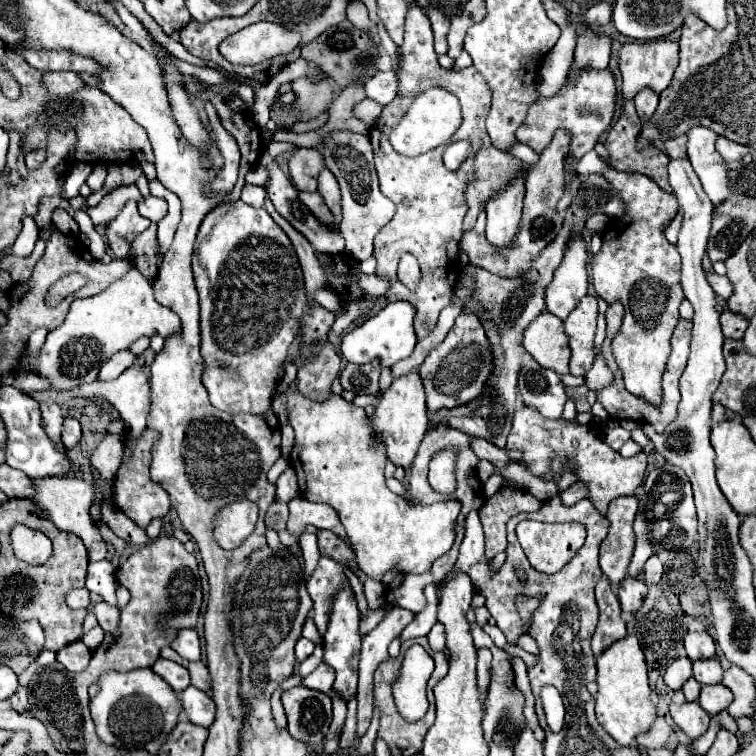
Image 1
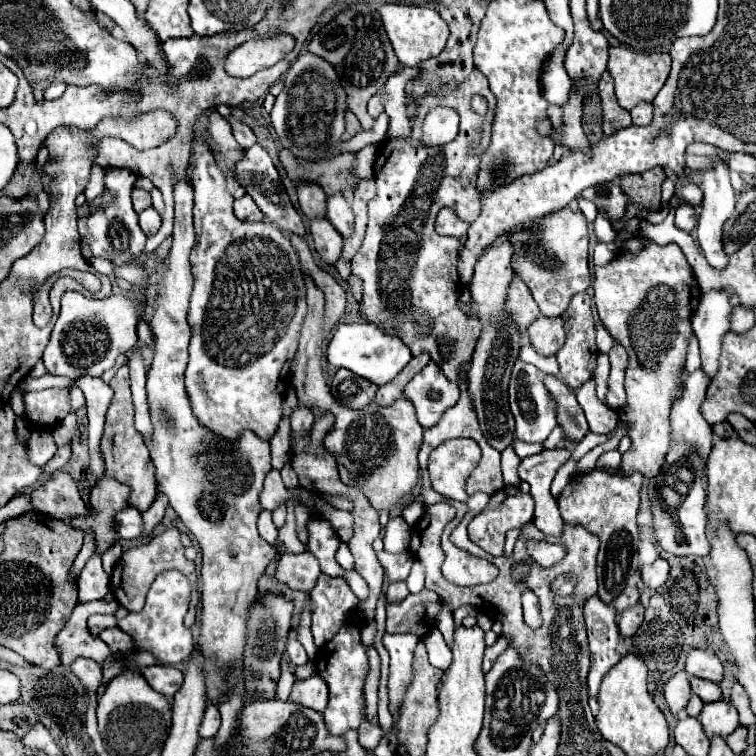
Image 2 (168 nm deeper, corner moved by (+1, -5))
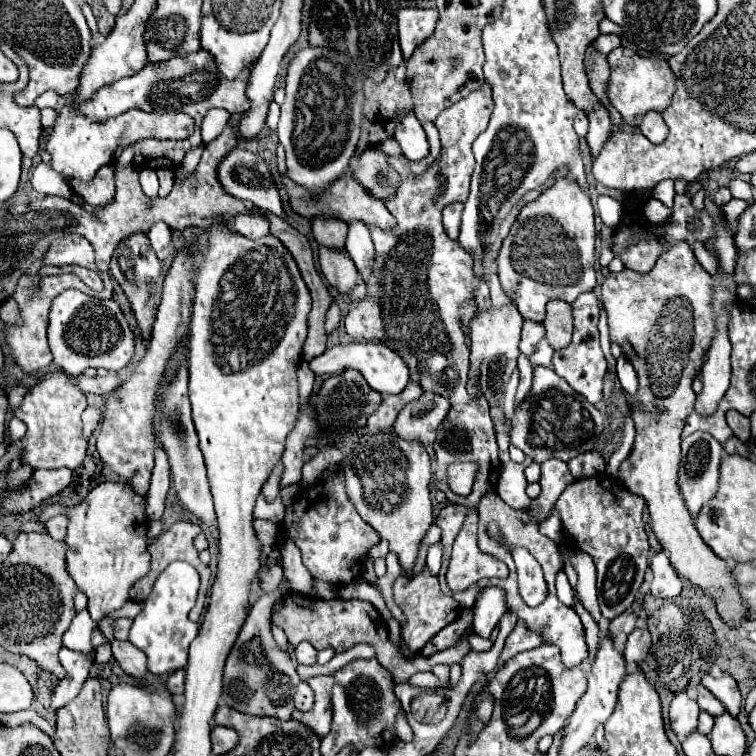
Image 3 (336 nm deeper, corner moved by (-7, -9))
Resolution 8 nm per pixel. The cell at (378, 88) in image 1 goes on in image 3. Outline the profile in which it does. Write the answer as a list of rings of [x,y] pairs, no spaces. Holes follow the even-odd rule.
[[[405,113],[395,127],[395,141],[401,145],[401,151],[411,161],[421,161],[429,155],[429,143],[425,131],[415,117],[415,113]]]

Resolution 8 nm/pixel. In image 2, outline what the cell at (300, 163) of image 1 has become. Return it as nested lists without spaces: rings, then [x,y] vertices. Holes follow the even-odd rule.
[[[299,183],[299,205],[307,219],[319,219],[327,215],[327,195],[321,187],[313,183]]]

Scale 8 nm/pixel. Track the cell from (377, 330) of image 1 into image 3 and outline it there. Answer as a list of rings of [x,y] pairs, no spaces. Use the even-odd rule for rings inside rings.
[[[353,341],[347,345],[335,345],[335,347],[327,349],[323,355],[311,359],[309,367],[315,371],[315,375],[335,375],[345,369],[357,369],[365,377],[365,381],[381,395],[385,395],[385,393],[395,395],[395,393],[403,391],[405,385],[409,383],[409,367],[401,359],[401,355],[377,341]]]

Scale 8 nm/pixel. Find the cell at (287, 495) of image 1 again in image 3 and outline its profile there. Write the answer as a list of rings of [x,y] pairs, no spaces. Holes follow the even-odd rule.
[[[281,539],[279,549],[283,555],[283,571],[285,571],[285,577],[291,581],[291,589],[303,595],[311,595],[313,591],[311,573],[305,569],[301,561],[301,551],[295,547],[291,539]]]

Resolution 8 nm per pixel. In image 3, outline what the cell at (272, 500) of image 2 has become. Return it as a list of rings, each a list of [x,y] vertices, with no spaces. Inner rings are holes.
[[[263,495],[257,497],[255,519],[269,519],[269,521],[275,521],[277,525],[281,525],[283,517],[285,517],[285,503],[281,497],[277,497],[275,501],[267,501]]]

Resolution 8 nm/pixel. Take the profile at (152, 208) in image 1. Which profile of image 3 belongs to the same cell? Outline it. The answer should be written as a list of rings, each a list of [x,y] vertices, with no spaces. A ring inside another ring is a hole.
[[[157,221],[157,223],[149,229],[147,237],[149,237],[151,247],[155,249],[155,253],[157,253],[159,259],[165,259],[165,257],[171,253],[171,245],[169,245],[169,241],[171,241],[171,229],[169,229],[167,223]]]

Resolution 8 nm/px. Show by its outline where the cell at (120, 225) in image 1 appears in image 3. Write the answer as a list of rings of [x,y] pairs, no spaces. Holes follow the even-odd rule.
[[[133,233],[129,237],[125,237],[117,247],[115,247],[115,253],[111,257],[111,267],[109,267],[109,273],[119,281],[119,285],[123,287],[125,295],[129,297],[131,301],[131,309],[135,311],[135,317],[139,321],[139,327],[143,331],[143,339],[147,341],[149,339],[149,333],[151,333],[151,325],[153,325],[153,307],[151,307],[151,291],[153,291],[153,285],[157,283],[159,275],[161,275],[161,261],[157,259],[155,251],[151,249],[149,241],[147,241],[147,235],[145,233]]]

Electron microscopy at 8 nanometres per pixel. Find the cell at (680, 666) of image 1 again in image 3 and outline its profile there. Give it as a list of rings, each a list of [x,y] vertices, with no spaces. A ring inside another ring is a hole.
[[[681,691],[671,701],[671,729],[677,733],[679,741],[683,741],[691,731],[697,729],[697,717],[699,717],[699,705],[695,699],[687,695],[687,691]]]

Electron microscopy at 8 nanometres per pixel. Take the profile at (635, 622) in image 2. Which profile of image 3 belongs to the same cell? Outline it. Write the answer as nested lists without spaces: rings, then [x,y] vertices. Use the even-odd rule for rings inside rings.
[[[643,627],[643,629],[633,629],[627,637],[627,647],[623,651],[625,659],[627,661],[635,661],[635,663],[641,663],[645,657],[647,657],[647,651],[651,647],[651,635],[649,635],[649,629]]]

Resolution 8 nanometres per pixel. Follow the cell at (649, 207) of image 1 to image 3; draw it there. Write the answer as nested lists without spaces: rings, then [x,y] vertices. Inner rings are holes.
[[[681,241],[669,251],[665,251],[657,259],[655,267],[645,275],[629,269],[621,273],[609,273],[601,285],[601,301],[609,319],[611,343],[617,343],[623,349],[625,357],[635,367],[639,377],[639,389],[631,397],[631,417],[635,421],[637,437],[631,455],[619,467],[619,479],[631,493],[641,495],[647,501],[653,531],[661,541],[663,551],[669,553],[669,559],[675,565],[679,577],[687,577],[689,581],[705,589],[709,595],[713,595],[715,587],[721,587],[721,597],[715,597],[717,609],[727,623],[737,625],[741,619],[747,617],[747,613],[731,577],[731,569],[725,561],[715,557],[715,553],[711,553],[711,549],[707,549],[705,541],[699,537],[699,531],[695,529],[691,515],[683,505],[683,497],[677,485],[677,469],[681,461],[681,431],[687,415],[693,411],[695,405],[695,391],[691,383],[699,375],[703,355],[707,353],[709,341],[715,333],[715,313],[711,313],[711,275],[699,265],[691,247]]]

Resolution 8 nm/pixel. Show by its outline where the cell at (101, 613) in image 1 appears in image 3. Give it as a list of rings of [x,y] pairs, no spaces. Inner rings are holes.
[[[113,639],[111,641],[111,649],[113,649],[115,661],[121,665],[121,669],[125,673],[135,675],[135,677],[143,677],[145,675],[145,671],[147,671],[147,657],[143,655],[141,649],[131,645],[131,641]]]

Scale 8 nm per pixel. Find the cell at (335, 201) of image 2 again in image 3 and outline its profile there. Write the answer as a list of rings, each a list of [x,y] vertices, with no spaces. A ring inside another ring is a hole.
[[[351,221],[349,223],[345,251],[353,259],[357,271],[367,281],[367,277],[371,273],[371,261],[375,257],[375,251],[373,251],[373,241],[369,237],[369,227],[363,221]]]

